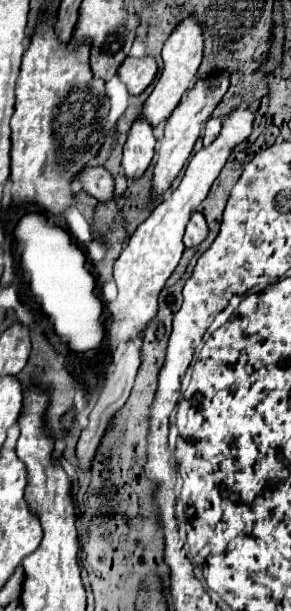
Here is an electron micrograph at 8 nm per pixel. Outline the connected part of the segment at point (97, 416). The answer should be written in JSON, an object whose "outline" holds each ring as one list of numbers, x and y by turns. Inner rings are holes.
{"outline":[[128,342,126,350,122,352,122,356,118,356,114,362,114,366,108,368,108,374,106,374,106,380,104,380,104,386,100,388,100,394,98,394,98,400,88,416,88,426,86,430,82,430,82,436,78,440,78,448,76,448,76,458,78,458,78,466,82,472,90,472,90,464,92,464,92,458,94,458,94,452,100,444,100,438,108,426,108,420,110,416,128,400,130,396,130,390,134,386,134,378,136,378,136,372,138,372,138,366,140,366,140,348,136,342]]}

